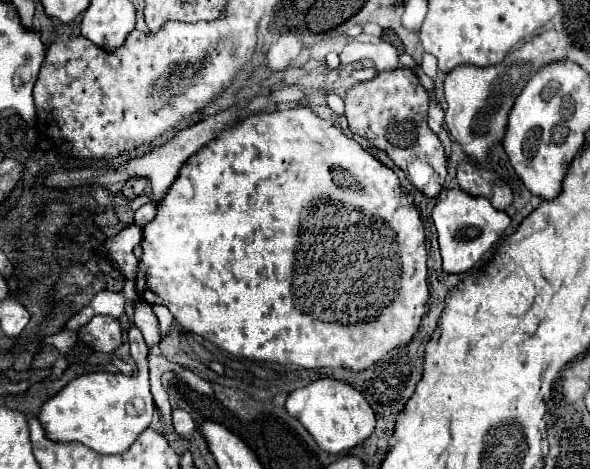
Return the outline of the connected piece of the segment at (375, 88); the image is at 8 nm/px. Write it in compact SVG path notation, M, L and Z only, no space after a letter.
M375 67L355 69L351 75L359 85L345 95L345 119L349 129L355 135L369 139L377 149L383 149L423 195L439 197L447 177L447 157L439 137L427 125L429 95L417 75L411 69L381 71L377 75Z

